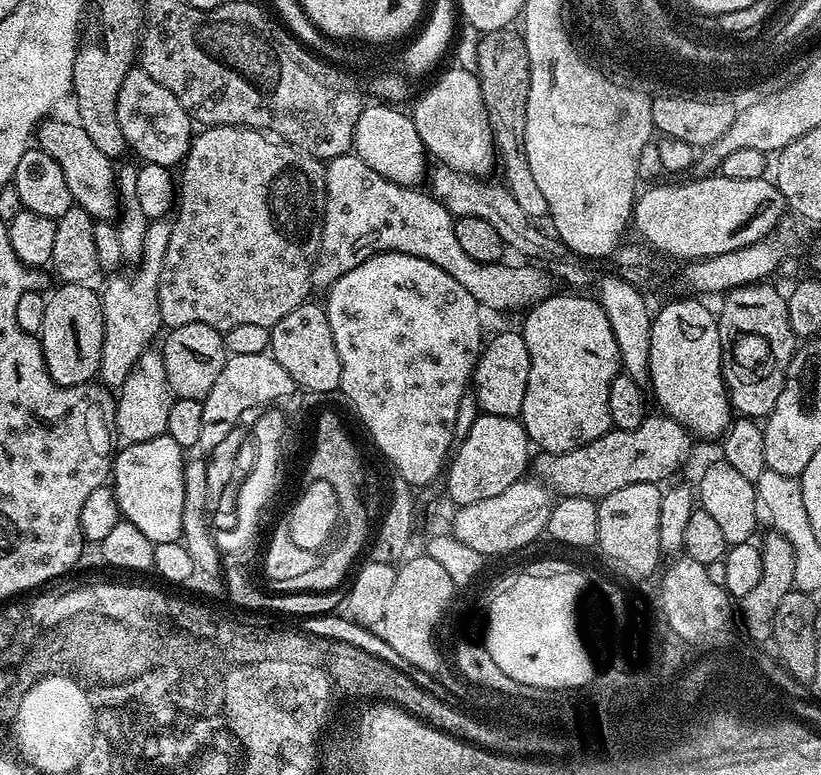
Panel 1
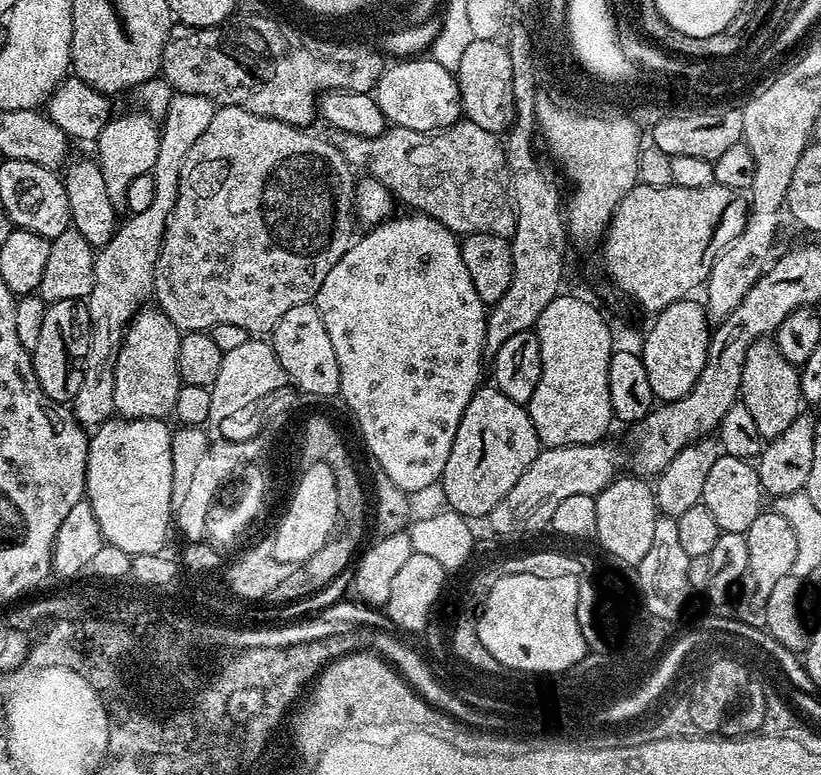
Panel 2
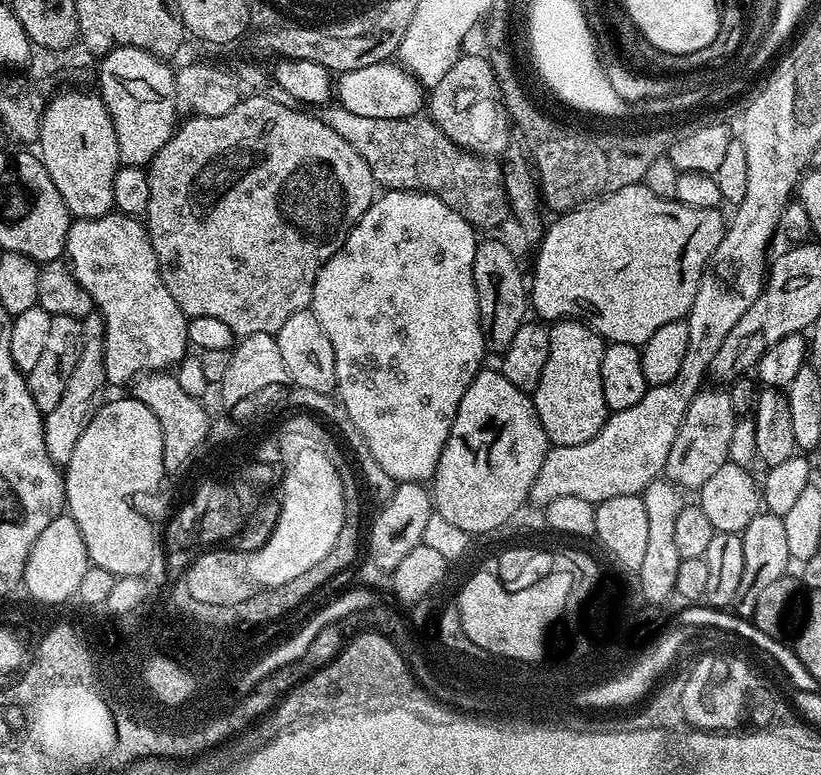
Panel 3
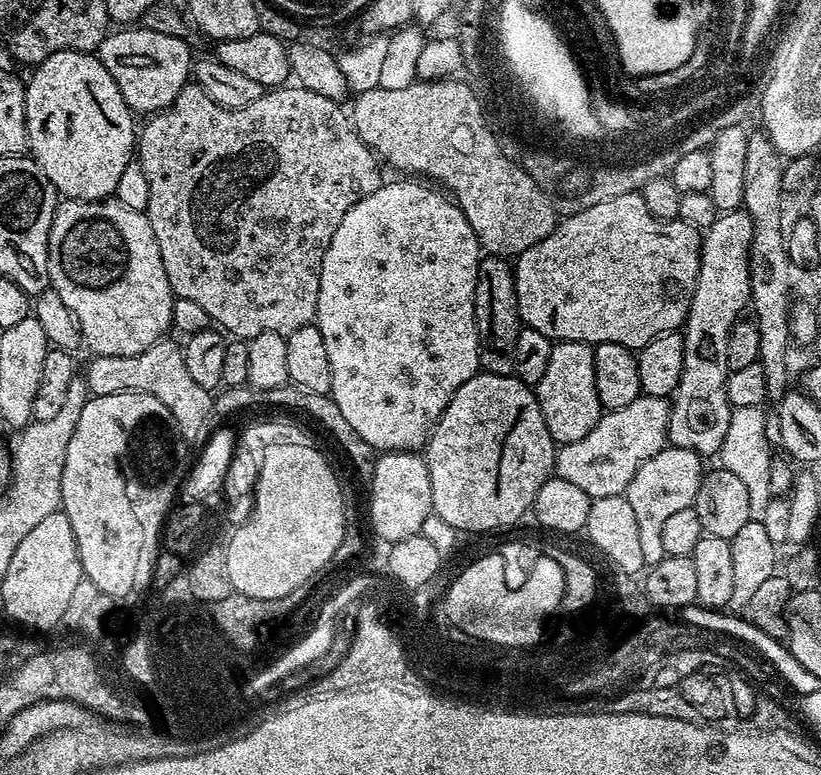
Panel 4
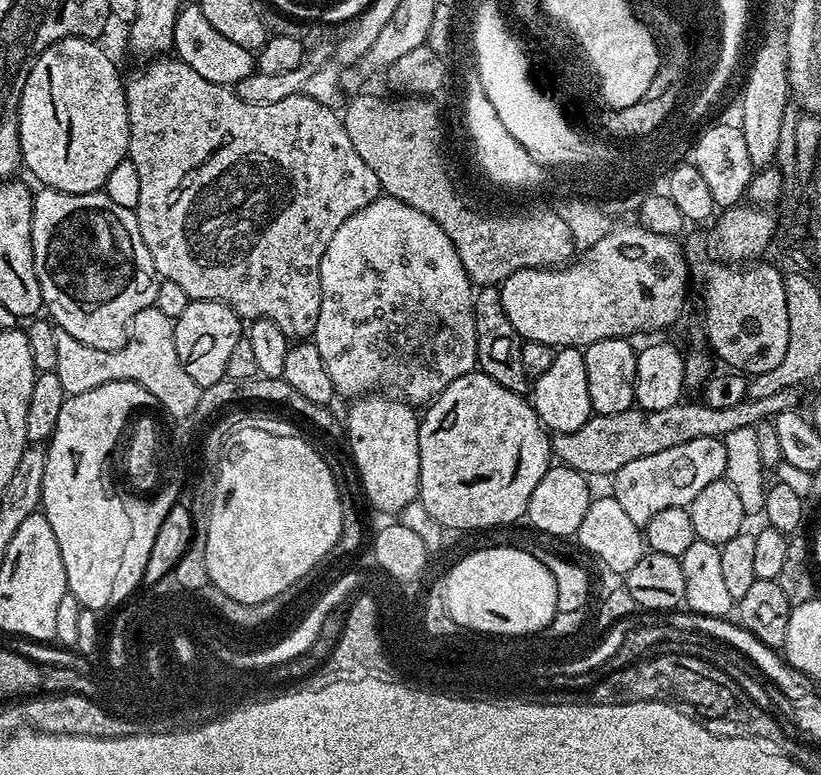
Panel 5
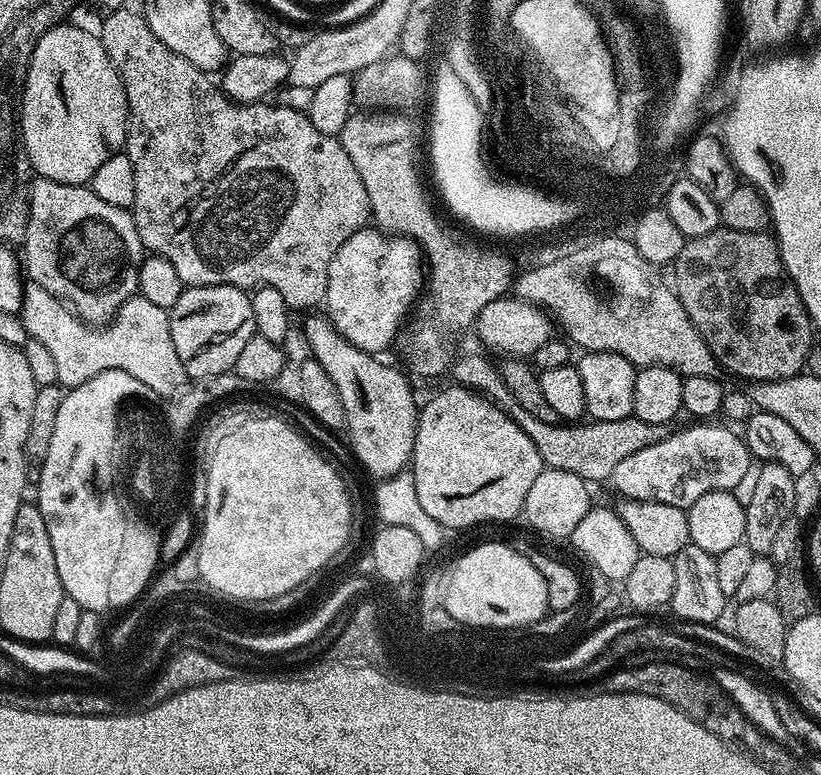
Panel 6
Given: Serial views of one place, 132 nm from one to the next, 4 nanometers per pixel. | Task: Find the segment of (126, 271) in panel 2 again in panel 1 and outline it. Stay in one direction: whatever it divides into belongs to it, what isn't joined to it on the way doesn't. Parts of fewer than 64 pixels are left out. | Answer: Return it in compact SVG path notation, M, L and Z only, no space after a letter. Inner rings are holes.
M151 221L147 228L146 242L144 243L144 257L141 258L136 274L127 280L126 277L116 274L112 280L100 292L100 301L103 306L104 325L107 331L120 332L120 373L119 377L124 379L129 376L132 366L136 364L142 353L150 347L150 342L155 338L160 328L163 329L164 323L161 318L161 308L158 306L158 282L162 274L162 262L166 258L166 246L172 233L171 225L167 221Z

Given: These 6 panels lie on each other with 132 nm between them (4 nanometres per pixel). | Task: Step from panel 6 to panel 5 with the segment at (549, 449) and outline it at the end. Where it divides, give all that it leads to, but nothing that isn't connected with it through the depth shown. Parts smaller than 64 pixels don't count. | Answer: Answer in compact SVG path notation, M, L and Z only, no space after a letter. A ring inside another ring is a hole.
M786 387L761 400L746 398L738 406L726 406L726 410L706 406L703 402L681 402L667 410L647 412L645 408L633 406L622 410L622 414L594 414L586 426L578 426L578 430L555 433L551 437L552 454L559 463L583 472L589 478L608 478L626 466L626 462L634 462L634 458L646 458L673 446L683 446L686 442L694 442L694 438L723 438L738 427L755 426L767 416L774 418L782 411L795 411L800 406L800 392L797 387Z

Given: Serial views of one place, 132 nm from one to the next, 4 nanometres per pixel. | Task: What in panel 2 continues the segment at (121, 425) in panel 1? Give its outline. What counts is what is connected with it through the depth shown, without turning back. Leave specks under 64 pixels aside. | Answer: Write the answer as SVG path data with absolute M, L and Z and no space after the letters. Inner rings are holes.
M145 306L133 317L124 333L124 343L114 366L114 406L115 415L126 420L164 420L174 413L174 402L178 398L181 386L178 370L178 346L181 338L180 329L166 318L159 307Z

